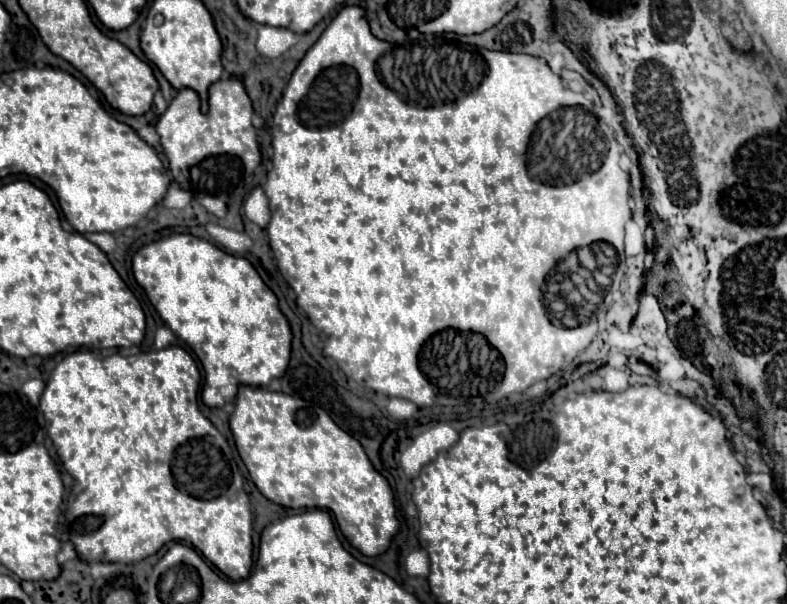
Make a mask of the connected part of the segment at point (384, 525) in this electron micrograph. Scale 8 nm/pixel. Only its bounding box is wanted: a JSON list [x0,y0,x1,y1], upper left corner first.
[229,386,399,556]

